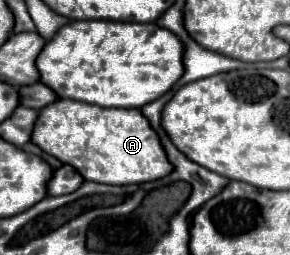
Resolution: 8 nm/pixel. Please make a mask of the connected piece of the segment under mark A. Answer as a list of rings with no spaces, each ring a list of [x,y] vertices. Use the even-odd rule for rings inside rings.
[[[60,98],[38,110],[32,142],[62,164],[76,168],[80,176],[90,182],[140,184],[158,180],[172,168],[158,144],[156,132],[136,108],[100,108]]]

